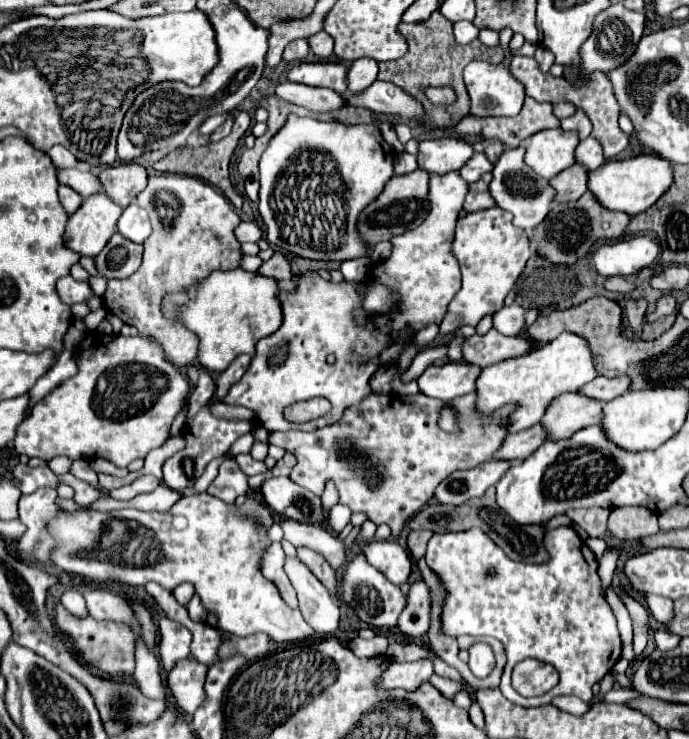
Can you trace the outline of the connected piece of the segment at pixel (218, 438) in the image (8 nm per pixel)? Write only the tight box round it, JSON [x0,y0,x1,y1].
[163,407,253,493]

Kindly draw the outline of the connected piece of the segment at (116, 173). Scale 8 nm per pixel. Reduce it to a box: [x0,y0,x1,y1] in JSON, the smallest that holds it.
[99,163,147,207]

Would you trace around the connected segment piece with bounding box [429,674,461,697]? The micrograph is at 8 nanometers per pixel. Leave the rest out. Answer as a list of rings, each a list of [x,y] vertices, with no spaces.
[[[436,674],[431,676],[429,683],[431,683],[431,685],[435,685],[435,687],[445,695],[445,697],[451,697],[451,695],[455,695],[455,693],[461,689],[461,687],[459,687],[459,683],[455,683],[455,681],[451,681],[450,679],[443,678]]]

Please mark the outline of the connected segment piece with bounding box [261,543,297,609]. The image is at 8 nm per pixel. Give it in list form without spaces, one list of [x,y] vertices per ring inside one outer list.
[[[271,543],[267,549],[265,549],[265,555],[261,555],[261,571],[267,575],[267,579],[271,583],[275,583],[275,587],[279,589],[281,597],[285,599],[285,603],[289,607],[297,607],[297,599],[295,599],[295,591],[283,571],[283,559],[285,559],[285,553],[281,549],[279,543]]]

